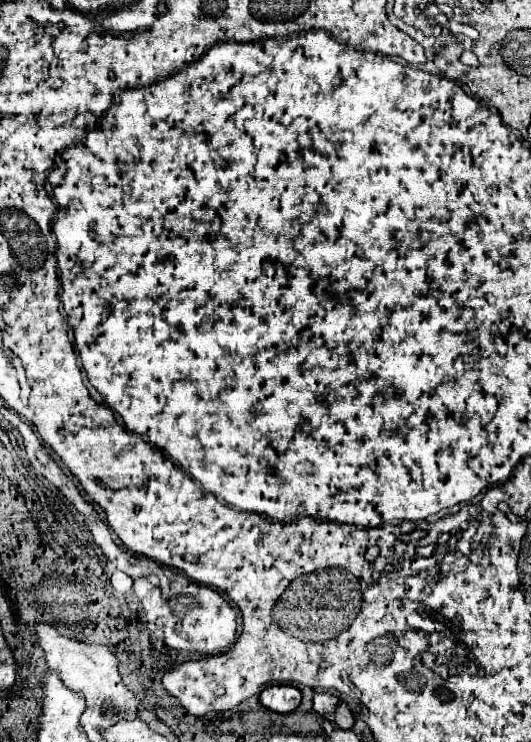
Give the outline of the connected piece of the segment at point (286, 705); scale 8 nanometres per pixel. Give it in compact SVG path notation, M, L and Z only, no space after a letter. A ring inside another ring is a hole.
M272 685L260 693L260 703L276 713L292 713L300 707L302 693L292 685Z

